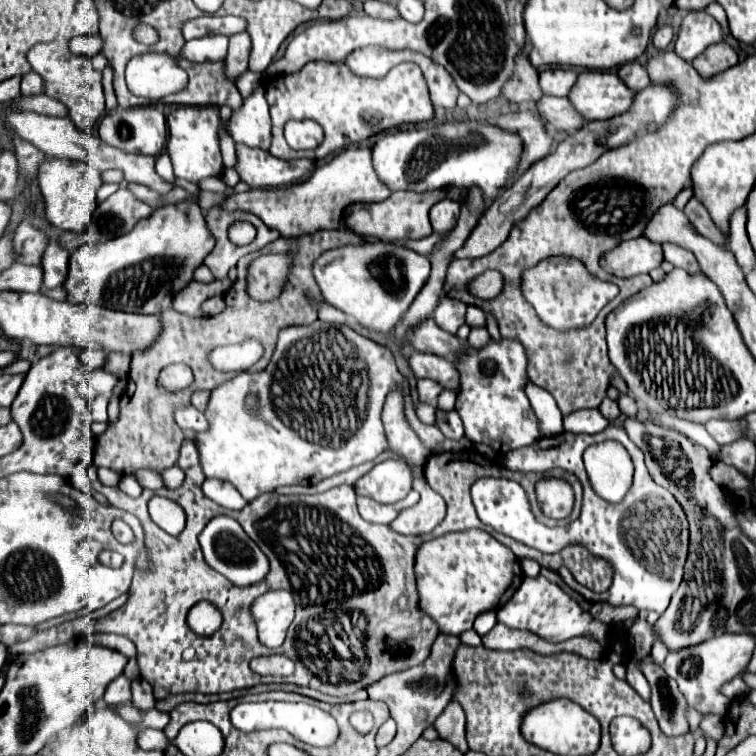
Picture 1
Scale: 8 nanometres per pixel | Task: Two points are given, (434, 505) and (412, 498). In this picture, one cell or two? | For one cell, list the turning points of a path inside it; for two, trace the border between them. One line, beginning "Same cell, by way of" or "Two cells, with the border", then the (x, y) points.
Two cells, with the border (390, 525), (401, 511), (415, 506), (420, 501), (420, 493), (413, 489)

